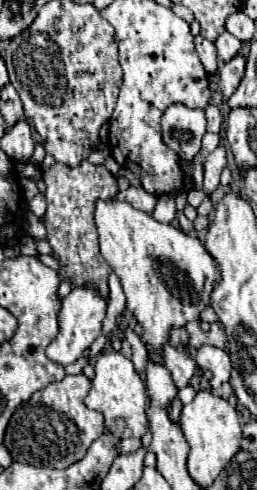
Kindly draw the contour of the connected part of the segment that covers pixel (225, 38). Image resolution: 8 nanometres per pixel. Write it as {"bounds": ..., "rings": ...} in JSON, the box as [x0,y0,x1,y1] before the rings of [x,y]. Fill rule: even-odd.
{"bounds":[215,32,241,62],"rings":[[[223,32],[217,40],[215,40],[215,46],[217,46],[217,56],[223,60],[223,62],[229,62],[239,50],[241,50],[241,42],[229,34],[229,32]]]}

